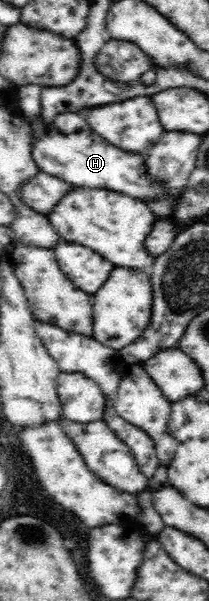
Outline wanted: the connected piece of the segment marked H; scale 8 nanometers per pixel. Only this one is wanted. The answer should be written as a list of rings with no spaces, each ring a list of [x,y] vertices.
[[[59,114],[53,122],[31,124],[31,156],[38,169],[75,187],[113,190],[139,199],[159,199],[166,190],[146,174],[145,154],[133,154],[113,146],[93,132],[79,114]]]

